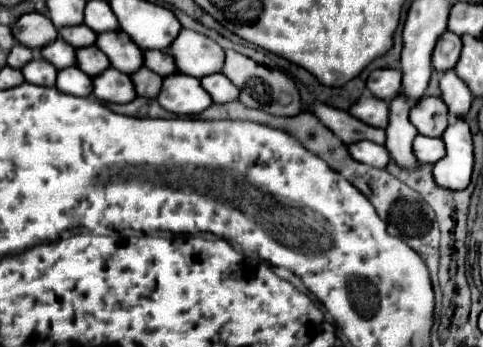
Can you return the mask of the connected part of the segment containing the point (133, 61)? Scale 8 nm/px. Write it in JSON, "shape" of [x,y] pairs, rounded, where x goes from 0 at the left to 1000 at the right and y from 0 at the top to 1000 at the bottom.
{"shape":[[[255,89],[205,95],[197,130],[226,164],[230,187],[251,210],[280,210],[296,187],[296,147]]]}

